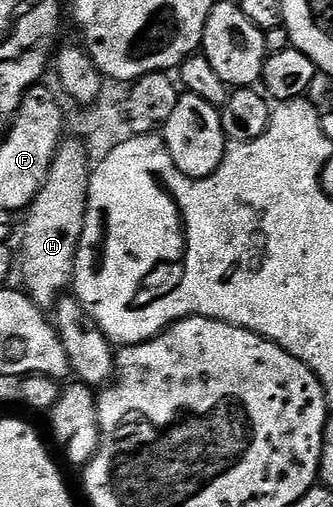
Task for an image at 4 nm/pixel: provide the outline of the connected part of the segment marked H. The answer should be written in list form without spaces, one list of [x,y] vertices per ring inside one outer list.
[[[62,140],[43,187],[24,214],[25,234],[21,237],[21,253],[19,249],[19,277],[21,273],[25,280],[24,292],[36,305],[56,306],[57,298],[70,288],[77,244],[81,242],[85,226],[90,176],[88,144],[84,140]]]

